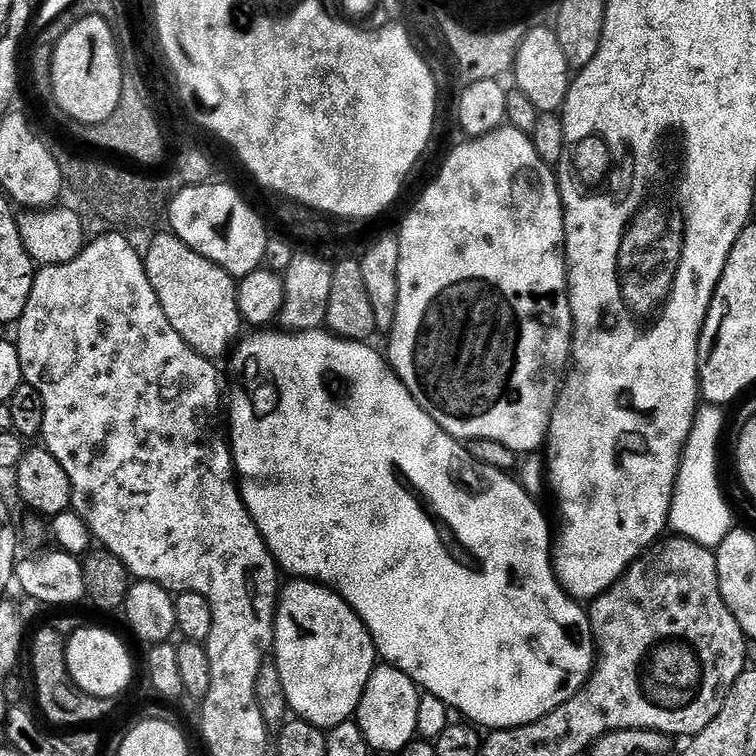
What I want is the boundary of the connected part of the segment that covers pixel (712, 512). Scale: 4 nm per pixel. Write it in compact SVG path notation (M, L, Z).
M704 406L697 411L688 440L684 443L676 486L672 490L672 505L668 510L668 528L675 535L713 550L734 527L732 512L720 489L720 476L716 473L716 451L720 448L720 435L724 432L724 412L725 409L720 406Z

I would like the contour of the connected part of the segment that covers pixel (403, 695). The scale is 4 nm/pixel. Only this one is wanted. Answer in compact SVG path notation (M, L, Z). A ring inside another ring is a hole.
M381 663L372 671L370 682L366 682L366 690L356 707L354 719L360 725L368 747L373 753L399 754L409 743L417 739L415 727L421 695L421 689L416 687L416 683L391 664Z

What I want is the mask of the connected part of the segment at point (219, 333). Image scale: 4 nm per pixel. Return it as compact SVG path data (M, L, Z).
M168 230L153 236L147 250L144 250L143 257L147 277L150 278L150 284L154 287L154 292L158 294L159 304L162 306L166 318L169 319L170 326L182 335L183 340L196 353L202 354L207 360L214 362L224 354L226 356L229 353L231 344L239 339L241 335L240 328L243 329L244 326L238 310L237 281L235 277L222 270L216 263L202 258L192 247L186 246L180 238Z

